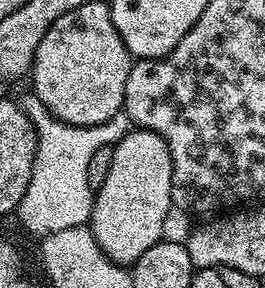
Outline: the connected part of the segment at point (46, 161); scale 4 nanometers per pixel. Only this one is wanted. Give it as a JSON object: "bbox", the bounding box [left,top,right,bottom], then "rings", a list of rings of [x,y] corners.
{"bbox":[18,94,130,228],"rings":[[[34,94],[19,97],[18,103],[30,118],[36,131],[36,153],[34,170],[30,174],[28,196],[52,196],[52,228],[82,227],[92,218],[92,197],[94,189],[86,182],[86,170],[90,158],[107,144],[115,145],[130,131],[130,121],[121,110],[98,126],[74,126],[62,122]]]}

